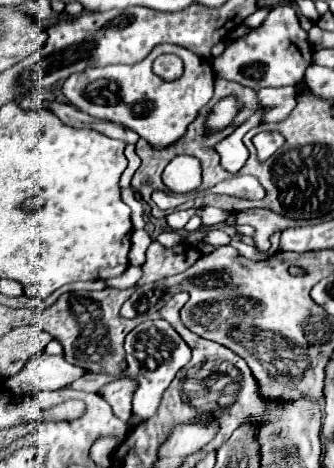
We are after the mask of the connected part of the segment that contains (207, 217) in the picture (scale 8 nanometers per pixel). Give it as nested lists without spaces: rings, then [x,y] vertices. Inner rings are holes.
[[[199,208],[197,214],[201,216],[205,228],[215,226],[215,224],[219,224],[219,222],[225,222],[225,220],[229,218],[229,214],[223,212],[223,210],[219,210],[219,208]]]

